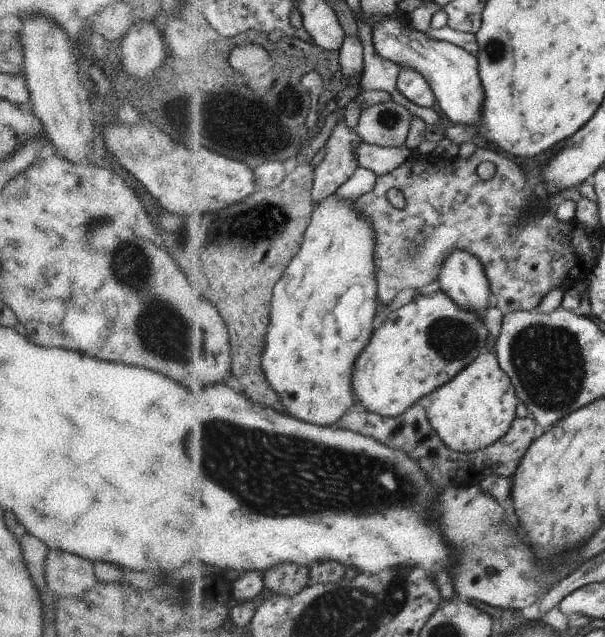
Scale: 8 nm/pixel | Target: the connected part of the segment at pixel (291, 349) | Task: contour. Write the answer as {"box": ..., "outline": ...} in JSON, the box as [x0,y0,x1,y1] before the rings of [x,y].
{"box":[262,194,379,426],"outline":[[[336,194],[325,200],[319,207],[316,208],[314,216],[312,217],[311,227],[306,233],[306,240],[299,255],[293,260],[293,263],[287,268],[286,274],[281,278],[274,296],[272,298],[272,324],[270,325],[270,332],[266,338],[266,350],[262,358],[262,364],[266,371],[266,376],[272,388],[277,390],[281,396],[282,403],[287,407],[289,415],[296,417],[298,420],[315,424],[337,426],[339,422],[346,416],[347,412],[351,410],[351,406],[356,404],[357,397],[353,394],[353,370],[355,370],[355,362],[361,356],[361,352],[367,348],[367,344],[373,338],[373,322],[377,318],[377,304],[379,304],[379,286],[377,286],[377,250],[378,244],[378,228],[377,222],[373,216],[369,216],[367,212],[361,215],[355,208],[354,202],[357,199],[346,200],[337,197]]]}

